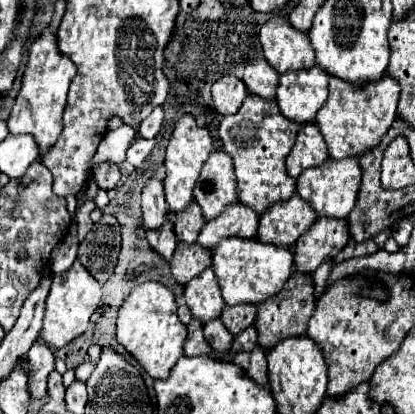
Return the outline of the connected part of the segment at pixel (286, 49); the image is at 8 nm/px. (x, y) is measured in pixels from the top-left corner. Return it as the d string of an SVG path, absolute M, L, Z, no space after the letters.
M271 16L269 22L261 26L259 40L265 60L279 74L315 66L315 52L309 44L309 36L291 28L283 16Z

